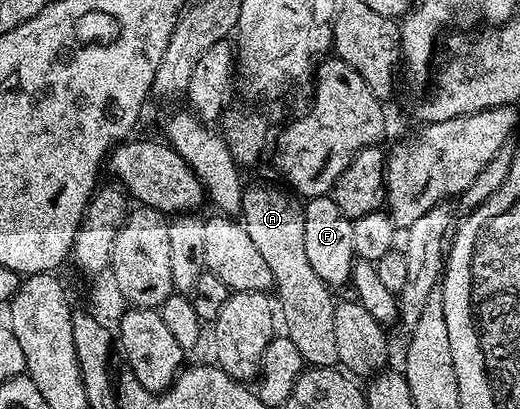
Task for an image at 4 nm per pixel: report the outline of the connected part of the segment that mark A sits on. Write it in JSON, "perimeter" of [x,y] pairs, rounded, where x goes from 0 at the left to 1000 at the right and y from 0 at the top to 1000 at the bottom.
{"perimeter":[[[477,452],[467,469],[463,540],[479,587],[487,587],[510,645],[517,645],[517,665],[525,665],[525,709],[537,716],[533,758],[540,770],[542,804],[544,797],[552,804],[546,807],[548,822],[563,831],[592,897],[642,897],[652,883],[648,829],[640,814],[646,731],[637,729],[638,702],[629,699],[594,648],[587,619],[585,496],[538,455]]]}

